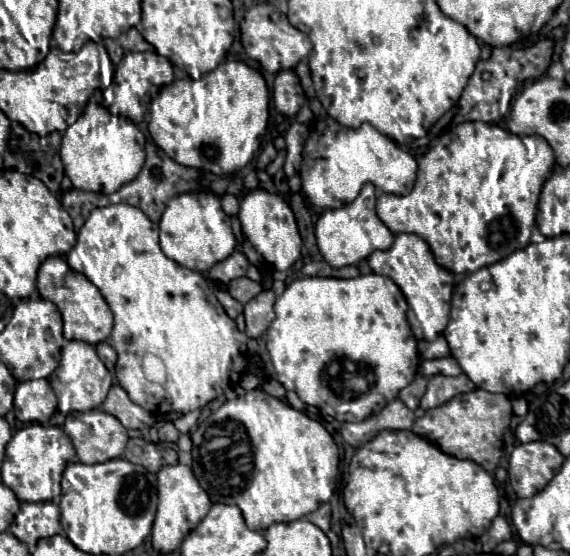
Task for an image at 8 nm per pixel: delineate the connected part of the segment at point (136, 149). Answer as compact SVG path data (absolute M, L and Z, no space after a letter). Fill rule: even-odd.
M90 101L80 119L66 129L62 137L60 157L64 163L64 171L76 189L100 191L110 195L140 173L146 157L144 143L146 137L130 119L112 115L106 107Z

